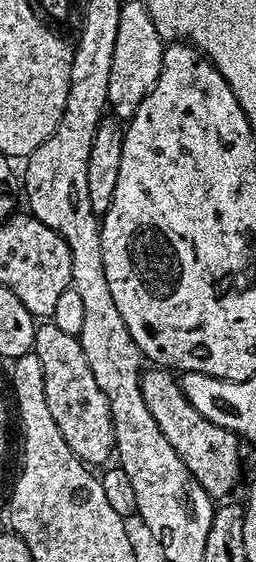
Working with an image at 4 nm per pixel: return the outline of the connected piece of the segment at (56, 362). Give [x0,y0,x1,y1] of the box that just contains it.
[32,320,115,465]

